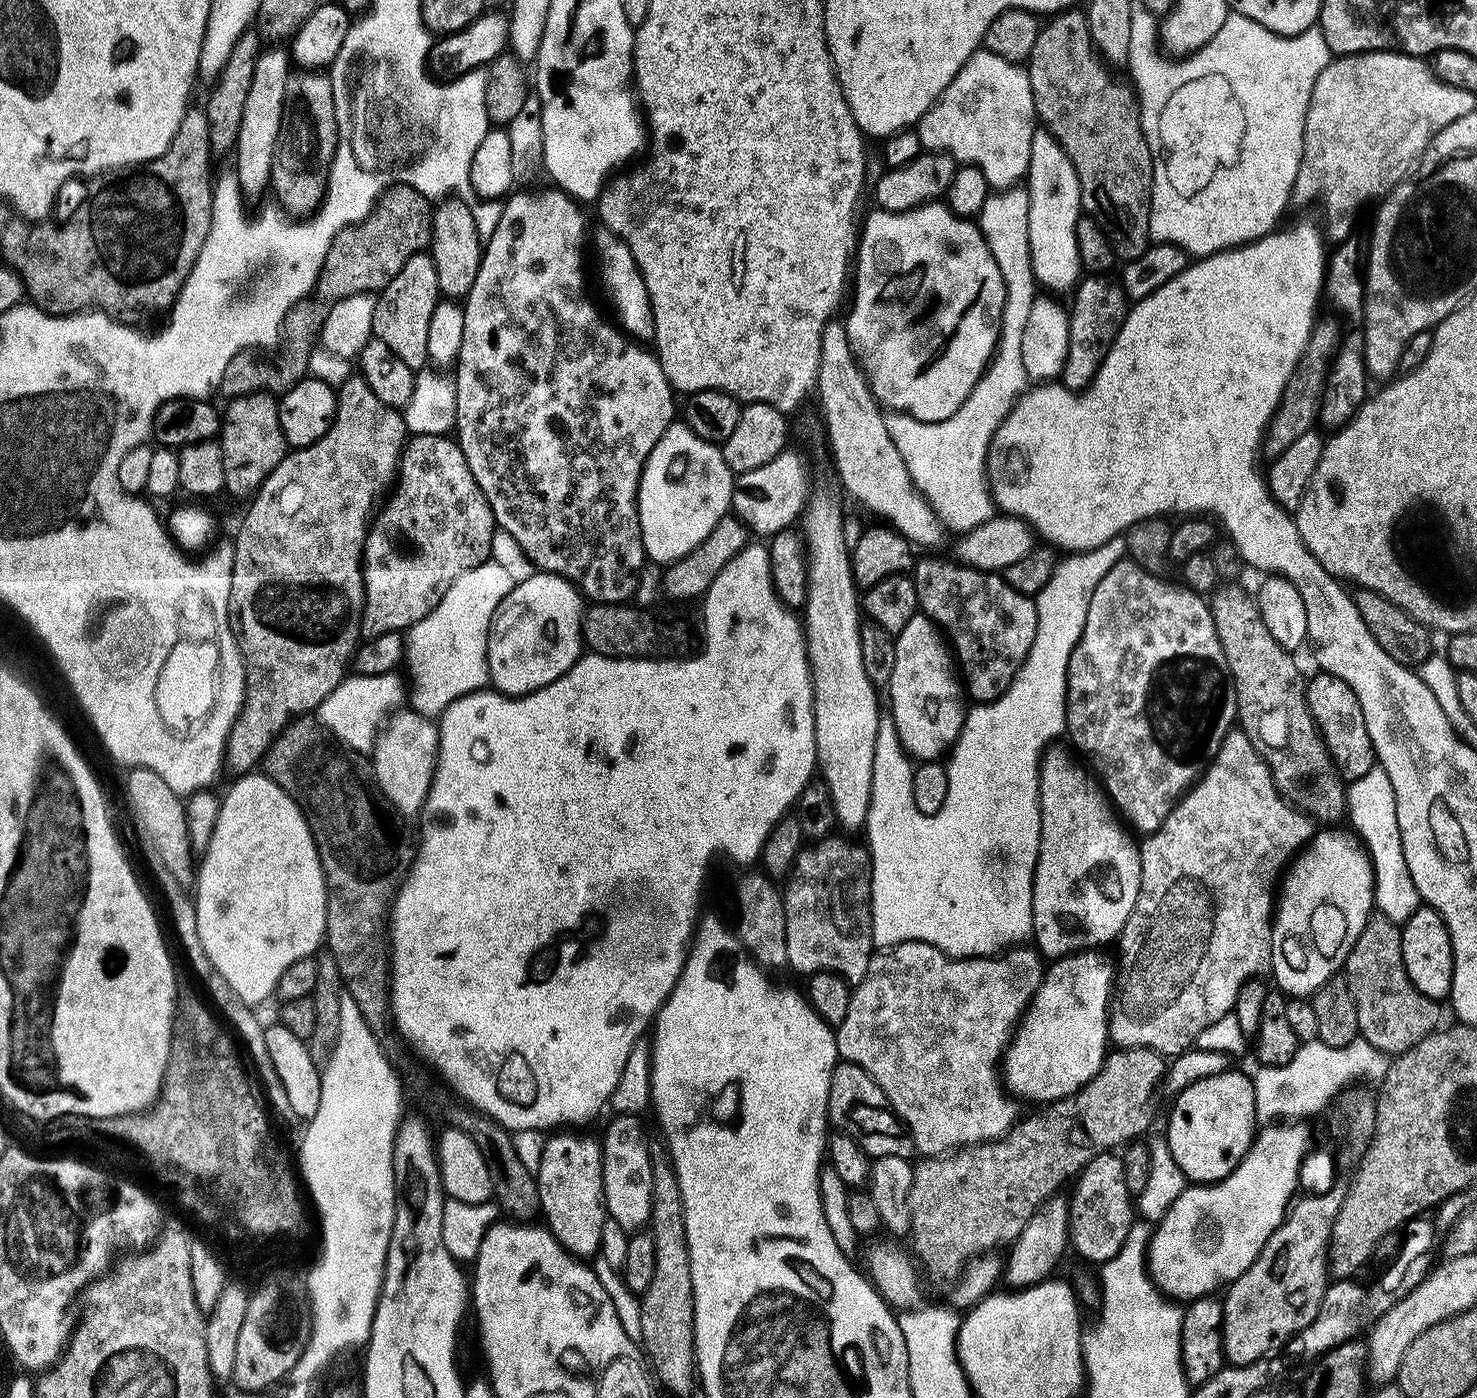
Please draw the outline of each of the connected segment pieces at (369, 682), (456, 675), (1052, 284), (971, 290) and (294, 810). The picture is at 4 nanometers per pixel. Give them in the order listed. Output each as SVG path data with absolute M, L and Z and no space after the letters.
M396 672L377 676L348 674L332 691L318 709L318 719L341 745L361 754L371 753L378 729L393 710L399 709L406 700L406 684L399 680Z
M489 558L459 576L450 590L446 590L438 606L434 606L434 610L430 610L430 614L426 614L426 618L422 618L413 628L407 629L404 659L406 669L412 675L410 696L411 699L412 696L416 699L415 711L429 718L439 718L455 700L471 692L481 691L489 683L488 631L498 606L506 598L506 594L510 594L512 585L510 574L506 574L506 570L498 566L498 562Z
M1036 130L1030 145L1029 168L1026 175L1030 202L1030 258L1037 285L1044 284L1049 293L1071 293L1082 276L1076 241L1076 223L1082 215L1080 187L1074 162L1047 130Z
M941 201L904 212L873 211L863 219L854 257L856 297L846 317L849 344L881 407L907 412L923 424L942 422L966 402L996 353L1006 302L1002 270L990 254L979 223L956 216Z
M244 774L232 784L232 789L224 796L224 801L220 804L220 809L216 812L216 821L212 824L212 837L208 840L208 849L204 852L204 861L199 861L198 871L194 876L194 903L197 914L197 934L201 939L202 949L210 958L210 962L216 968L216 972L226 980L233 995L238 997L244 1004L257 1006L269 995L275 993L278 986L278 978L286 970L286 966L294 966L302 958L312 956L315 948L321 947L326 936L330 907L328 908L329 889L326 887L326 873L323 864L320 862L320 854L316 846L316 840L312 837L312 831L308 829L308 823L297 806L296 801L288 793L273 782L271 776L267 774Z

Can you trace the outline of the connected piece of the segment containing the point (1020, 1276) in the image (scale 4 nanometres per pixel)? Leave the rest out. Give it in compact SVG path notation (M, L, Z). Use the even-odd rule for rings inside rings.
M1057 1194L1057 1195L1051 1196L1050 1198L1046 1198L1044 1201L1042 1201L1042 1203L1038 1205L1038 1207L1034 1210L1034 1214L1030 1214L1030 1222L1026 1222L1026 1226L1022 1226L1022 1234L1018 1234L1018 1238L1012 1241L1010 1245L1010 1251L1012 1251L1012 1253L1009 1254L1008 1260L1006 1256L1006 1263L1003 1265L1003 1268L1002 1268L1003 1283L1005 1282L1008 1283L1005 1285L1007 1285L1009 1289L1019 1290L1021 1288L1028 1288L1032 1284L1041 1284L1043 1280L1049 1279L1049 1277L1051 1277L1053 1273L1055 1273L1052 1271L1055 1270L1056 1263L1058 1263L1059 1260L1063 1258L1064 1251L1066 1253L1069 1251L1069 1248L1070 1248L1070 1245L1068 1242L1068 1227L1069 1226L1070 1226L1070 1210L1068 1209L1068 1196L1067 1195Z

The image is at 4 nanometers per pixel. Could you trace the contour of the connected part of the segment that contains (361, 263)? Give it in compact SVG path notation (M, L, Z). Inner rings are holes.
M400 182L396 186L381 195L365 220L344 228L330 246L318 285L318 292L329 296L329 301L363 292L379 294L409 258L431 245L433 201L409 185Z

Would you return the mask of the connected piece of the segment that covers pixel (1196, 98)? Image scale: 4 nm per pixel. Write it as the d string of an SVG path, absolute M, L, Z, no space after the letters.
M1229 14L1225 25L1200 49L1183 58L1165 58L1163 55L1151 56L1148 52L1137 51L1131 57L1131 83L1136 90L1136 98L1140 102L1140 128L1144 132L1146 142L1152 155L1152 209L1150 210L1150 234L1158 244L1173 244L1189 257L1203 258L1216 252L1224 252L1228 248L1239 248L1252 240L1261 240L1281 223L1280 215L1284 207L1289 207L1292 198L1294 178L1298 174L1298 166L1304 157L1304 127L1306 126L1306 110L1310 106L1310 94L1314 90L1314 82L1318 82L1318 74L1333 59L1333 52L1326 46L1326 38L1322 38L1319 27L1308 28L1297 36L1280 36L1276 32L1266 30L1258 22L1245 16Z

